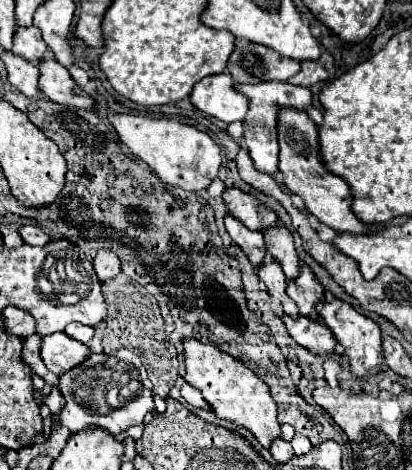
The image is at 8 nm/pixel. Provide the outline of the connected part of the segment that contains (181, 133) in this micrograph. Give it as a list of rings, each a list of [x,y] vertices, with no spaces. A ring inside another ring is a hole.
[[[126,113],[108,115],[108,121],[114,125],[118,139],[130,149],[130,153],[140,157],[166,185],[182,187],[186,191],[202,191],[218,175],[220,147],[196,127],[184,125],[174,119],[148,119]]]

